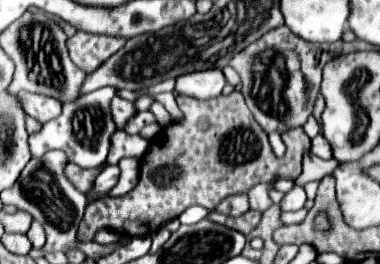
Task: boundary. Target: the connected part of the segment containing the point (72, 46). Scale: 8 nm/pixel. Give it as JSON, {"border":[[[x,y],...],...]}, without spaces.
{"border":[[[77,30],[75,36],[67,38],[67,50],[71,60],[85,72],[95,72],[103,60],[111,58],[119,48],[127,44],[127,38],[105,36],[105,34],[91,34]]]}

